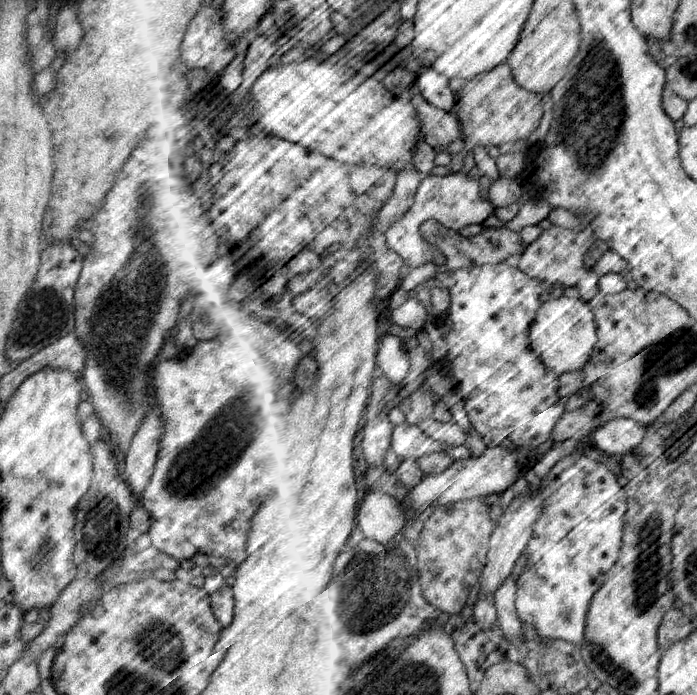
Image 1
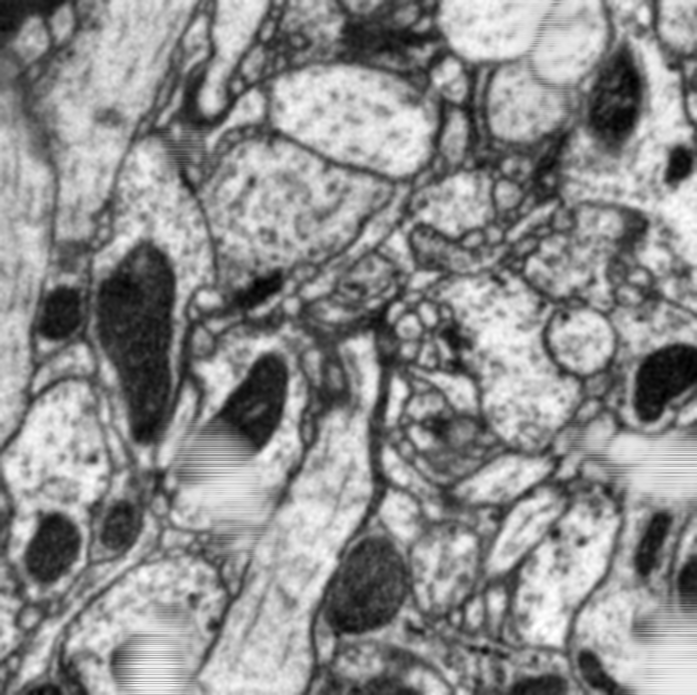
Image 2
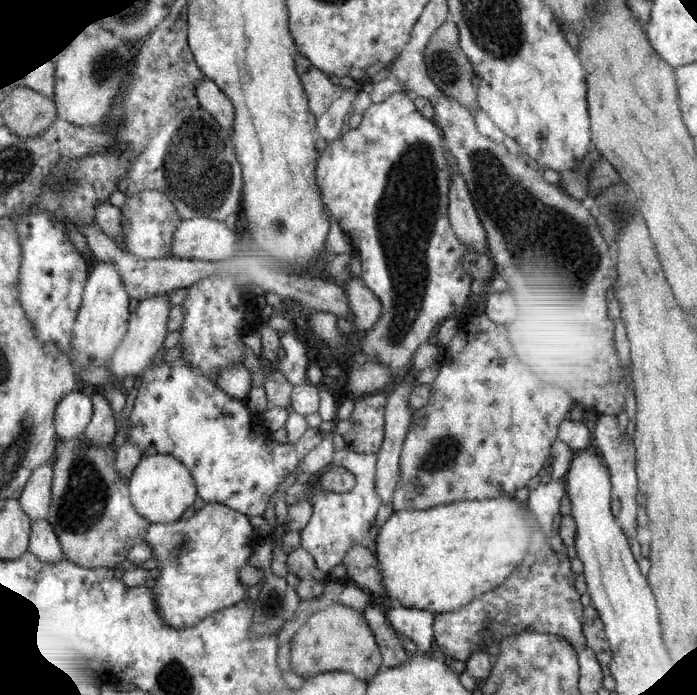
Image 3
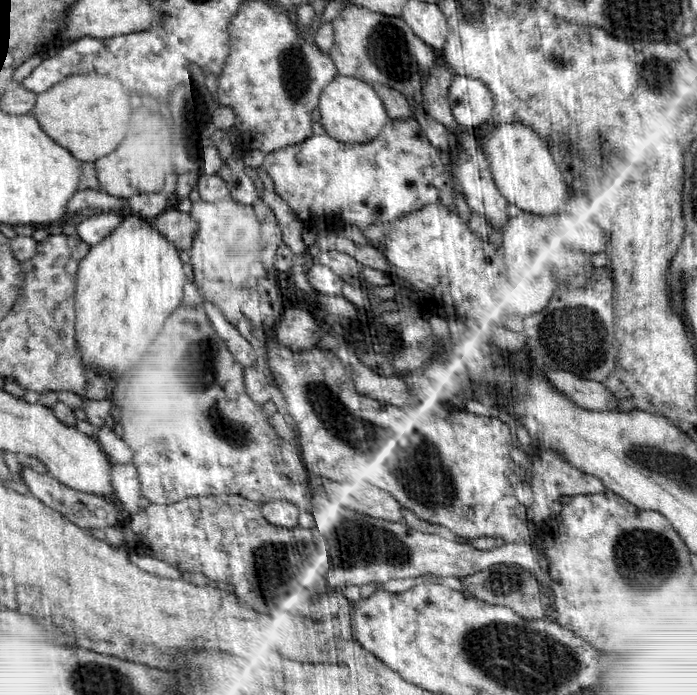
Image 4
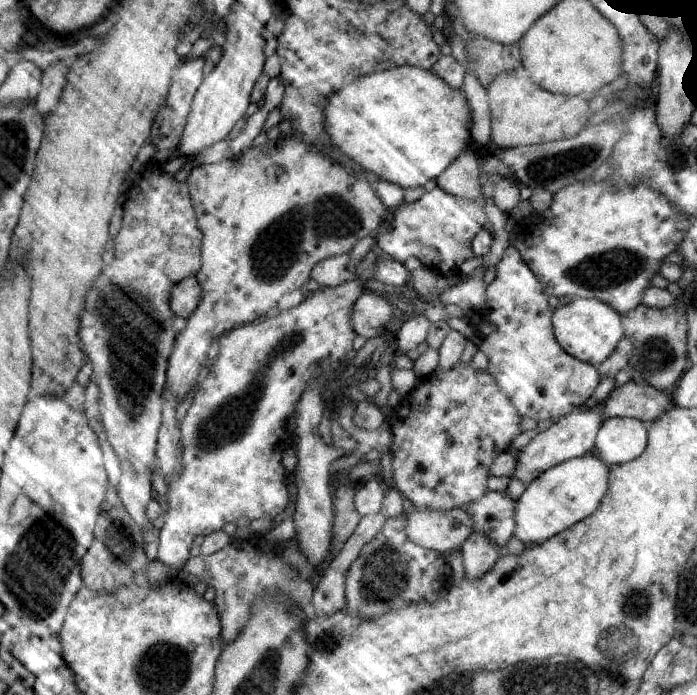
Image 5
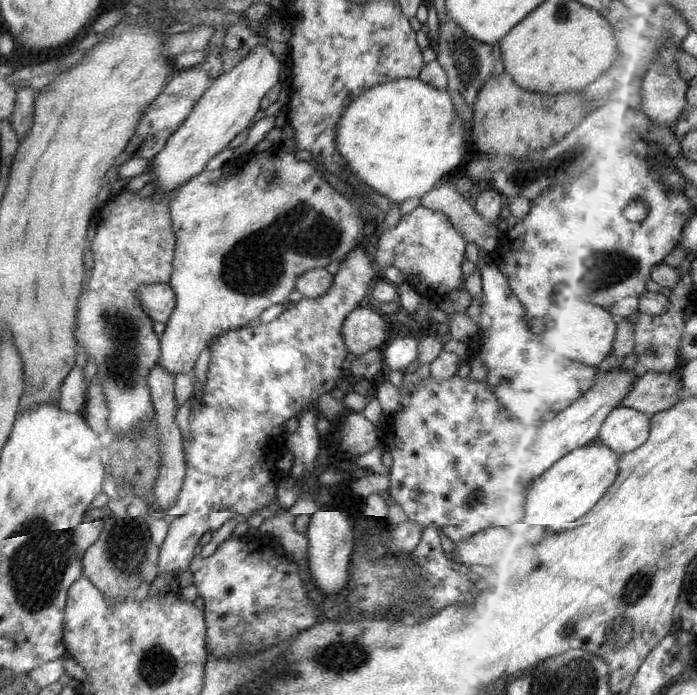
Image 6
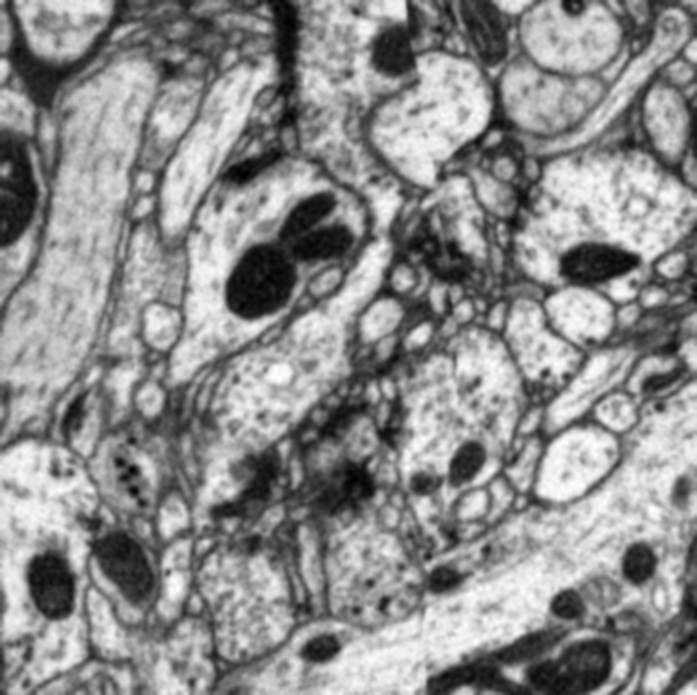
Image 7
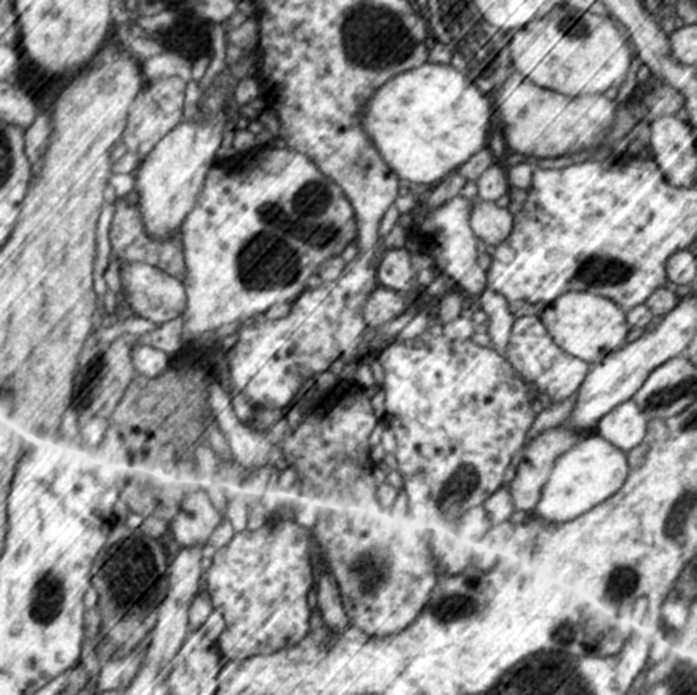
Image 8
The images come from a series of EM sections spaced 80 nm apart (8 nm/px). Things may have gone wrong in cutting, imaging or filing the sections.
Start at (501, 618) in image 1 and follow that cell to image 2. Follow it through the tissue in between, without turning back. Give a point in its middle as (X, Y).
(496, 602)

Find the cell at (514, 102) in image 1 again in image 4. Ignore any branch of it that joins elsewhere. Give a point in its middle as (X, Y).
(142, 164)

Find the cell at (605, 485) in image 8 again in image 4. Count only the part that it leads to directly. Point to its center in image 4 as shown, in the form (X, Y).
(521, 165)

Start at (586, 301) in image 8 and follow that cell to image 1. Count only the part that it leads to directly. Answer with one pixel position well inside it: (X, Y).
(563, 333)

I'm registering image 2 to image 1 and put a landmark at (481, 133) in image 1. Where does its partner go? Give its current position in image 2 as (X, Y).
(495, 131)

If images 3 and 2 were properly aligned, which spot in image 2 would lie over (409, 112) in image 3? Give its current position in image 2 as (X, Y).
(176, 508)

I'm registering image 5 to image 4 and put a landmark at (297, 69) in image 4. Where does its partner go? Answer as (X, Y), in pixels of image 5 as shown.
(608, 270)

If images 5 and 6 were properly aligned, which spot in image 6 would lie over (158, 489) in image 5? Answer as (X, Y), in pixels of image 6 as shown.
(151, 484)

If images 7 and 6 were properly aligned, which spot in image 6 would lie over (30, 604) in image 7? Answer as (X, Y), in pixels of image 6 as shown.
(11, 597)

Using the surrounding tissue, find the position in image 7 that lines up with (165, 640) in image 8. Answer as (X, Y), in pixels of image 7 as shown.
(164, 637)

